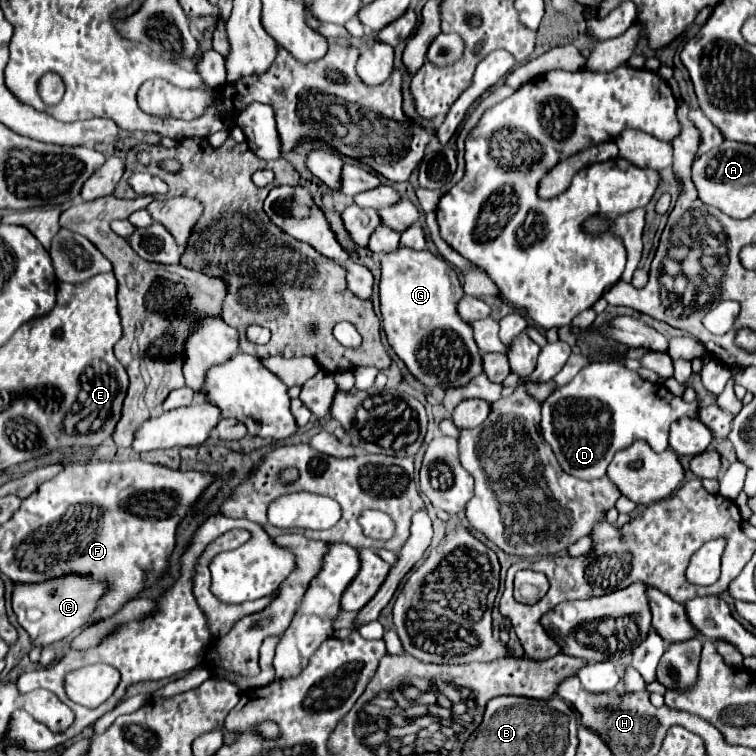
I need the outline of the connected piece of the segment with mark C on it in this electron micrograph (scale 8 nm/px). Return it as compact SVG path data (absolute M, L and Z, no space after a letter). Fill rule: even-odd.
M66 574L60 578L36 582L36 584L16 584L12 594L12 608L18 616L22 628L30 634L36 650L64 640L74 630L82 628L94 614L100 598L106 594L108 586L102 580L90 578L88 574Z

